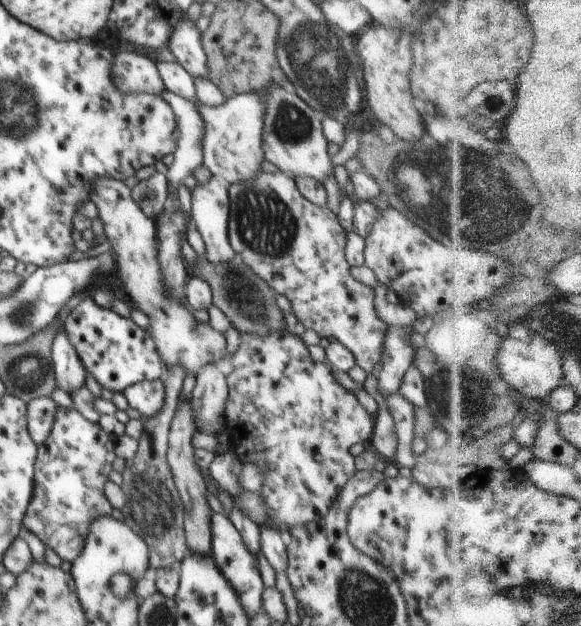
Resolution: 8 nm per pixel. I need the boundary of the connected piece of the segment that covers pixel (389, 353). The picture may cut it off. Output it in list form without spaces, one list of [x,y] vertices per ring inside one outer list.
[[[388,326],[382,347],[382,369],[376,376],[376,385],[383,400],[388,395],[399,393],[408,367],[414,364],[415,348],[410,343],[408,331],[408,328]]]

